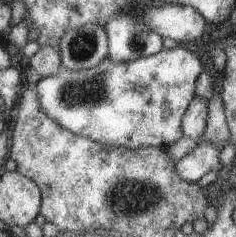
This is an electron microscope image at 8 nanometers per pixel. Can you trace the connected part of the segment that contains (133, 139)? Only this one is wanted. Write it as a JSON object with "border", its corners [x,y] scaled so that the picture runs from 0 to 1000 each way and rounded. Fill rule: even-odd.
{"border":[[[750,190],[742,203],[703,207],[691,203],[674,219],[644,228],[627,241],[585,245],[559,257],[483,257],[462,241],[445,241],[424,266],[411,266],[398,283],[326,295],[326,291],[275,291],[258,287],[229,316],[195,321],[191,329],[165,333],[144,359],[148,384],[161,397],[161,418],[178,456],[178,468],[233,519],[275,540],[280,553],[305,557],[309,565],[381,582],[403,599],[424,599],[458,620],[530,620],[542,629],[585,629],[589,620],[686,620],[712,624],[758,582],[780,574],[771,553],[771,498],[801,447],[801,435],[826,414],[835,367],[835,325],[860,304],[860,278],[843,245],[814,228],[809,215],[767,203]]]}

